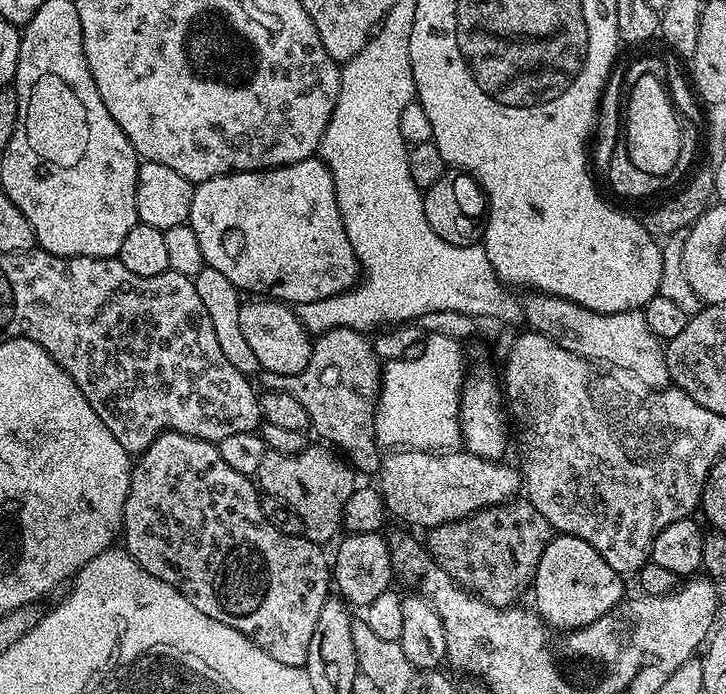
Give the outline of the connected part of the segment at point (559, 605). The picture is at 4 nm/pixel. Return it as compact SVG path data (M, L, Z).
M563 534L553 535L538 562L534 581L535 611L549 629L585 628L625 599L624 584L620 580L623 580L621 573L615 572L590 542Z

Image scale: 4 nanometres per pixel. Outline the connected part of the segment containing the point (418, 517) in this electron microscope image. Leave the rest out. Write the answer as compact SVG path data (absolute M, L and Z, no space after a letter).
M392 450L387 453L384 465L380 468L378 491L384 498L385 509L400 520L405 520L413 529L431 530L439 524L460 520L463 516L474 514L495 504L506 504L521 491L522 476L508 462L497 462L478 458L467 450L445 450L443 452L414 452L411 450Z

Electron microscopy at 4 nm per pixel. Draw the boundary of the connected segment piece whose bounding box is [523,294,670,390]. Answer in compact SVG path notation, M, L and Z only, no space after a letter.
M532 294L529 300L523 301L524 318L527 327L533 332L540 332L546 338L550 338L558 346L578 354L582 358L604 364L613 364L616 368L621 368L624 372L633 372L648 390L659 390L669 387L668 367L664 357L665 345L646 326L646 318L643 311L633 310L631 312L615 312L606 314L605 312L595 312L589 308L578 306L574 302L564 300L561 296L550 296L547 294Z

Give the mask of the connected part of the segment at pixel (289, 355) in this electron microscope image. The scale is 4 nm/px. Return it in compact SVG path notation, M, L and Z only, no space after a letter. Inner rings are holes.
M252 298L241 303L238 323L246 343L258 356L261 369L276 376L297 376L310 362L313 337L298 322L295 311L289 305L271 298Z

